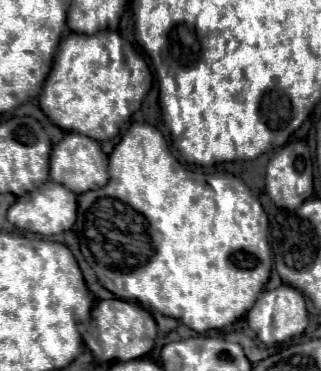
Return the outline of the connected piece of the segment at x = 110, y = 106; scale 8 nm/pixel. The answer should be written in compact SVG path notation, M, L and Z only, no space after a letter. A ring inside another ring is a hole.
M112 30L92 36L70 33L60 42L52 72L40 94L40 108L62 130L80 132L104 142L114 138L120 132L120 126L140 108L152 82L153 76L145 57L140 60L134 45L119 33Z

